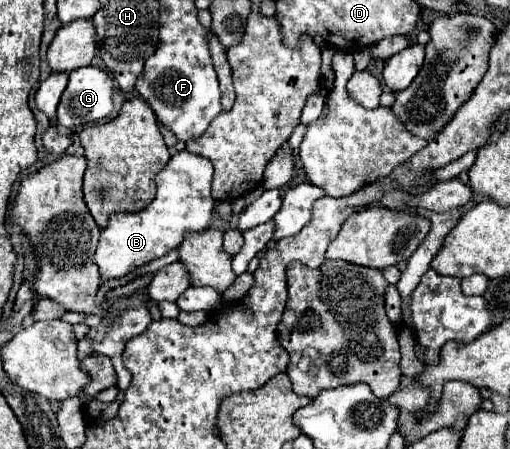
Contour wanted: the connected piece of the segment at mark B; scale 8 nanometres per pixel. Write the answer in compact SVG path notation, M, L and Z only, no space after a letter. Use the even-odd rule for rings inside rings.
M191 152L173 154L169 164L155 178L157 180L155 200L137 214L113 214L107 228L101 230L99 246L93 260L99 266L103 282L125 276L135 268L159 256L165 256L167 252L179 246L187 230L199 232L209 228L215 204L215 200L211 198L211 178L213 178L211 160Z

